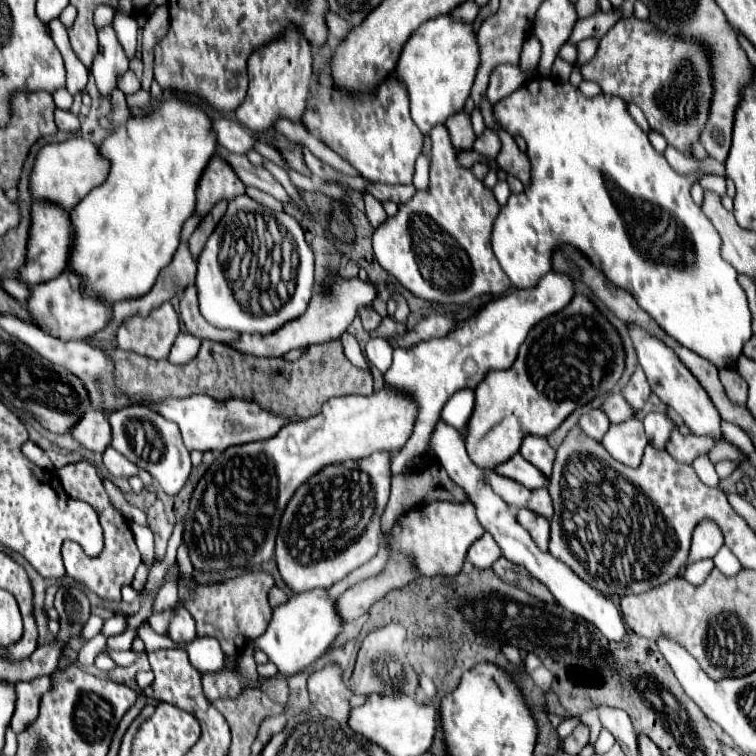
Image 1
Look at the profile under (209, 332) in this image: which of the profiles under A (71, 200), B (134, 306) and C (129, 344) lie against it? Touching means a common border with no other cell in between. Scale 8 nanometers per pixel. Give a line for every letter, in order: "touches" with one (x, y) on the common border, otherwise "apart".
A: apart
B: touches (185, 287)
C: touches (180, 318)

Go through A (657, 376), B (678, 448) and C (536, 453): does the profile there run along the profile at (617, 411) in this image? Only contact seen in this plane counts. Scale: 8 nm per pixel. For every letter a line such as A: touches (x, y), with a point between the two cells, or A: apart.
A: apart
B: apart
C: apart

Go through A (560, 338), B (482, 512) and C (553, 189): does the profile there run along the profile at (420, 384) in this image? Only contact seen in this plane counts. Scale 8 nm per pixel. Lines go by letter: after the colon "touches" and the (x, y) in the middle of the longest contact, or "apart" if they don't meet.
A: touches (523, 342)
B: touches (432, 431)
C: touches (535, 285)

